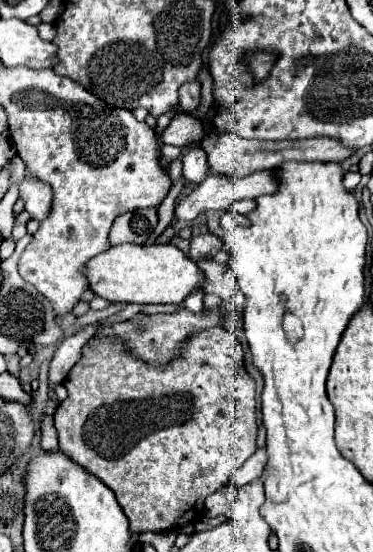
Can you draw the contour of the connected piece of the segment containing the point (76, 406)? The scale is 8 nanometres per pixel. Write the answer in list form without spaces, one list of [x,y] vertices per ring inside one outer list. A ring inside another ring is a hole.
[[[211,327],[203,331],[195,331],[189,339],[183,341],[179,347],[179,355],[165,365],[151,365],[141,361],[123,339],[111,339],[111,337],[93,337],[89,339],[83,349],[81,349],[81,359],[75,363],[75,367],[69,371],[65,379],[65,389],[67,389],[67,399],[57,407],[53,419],[55,419],[55,429],[59,433],[59,447],[81,467],[85,467],[89,473],[99,477],[117,497],[123,513],[129,519],[129,529],[131,533],[145,533],[145,531],[167,531],[177,525],[189,525],[199,521],[205,515],[205,499],[215,493],[219,487],[227,485],[233,471],[241,467],[253,453],[255,453],[255,439],[257,439],[257,425],[255,425],[255,381],[247,375],[243,367],[243,349],[241,343],[225,329],[225,327]]]

